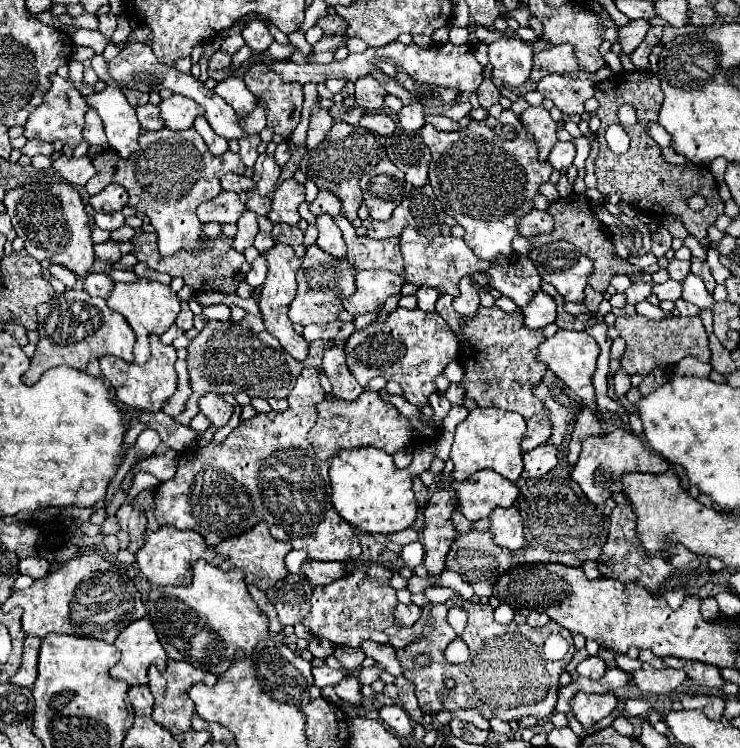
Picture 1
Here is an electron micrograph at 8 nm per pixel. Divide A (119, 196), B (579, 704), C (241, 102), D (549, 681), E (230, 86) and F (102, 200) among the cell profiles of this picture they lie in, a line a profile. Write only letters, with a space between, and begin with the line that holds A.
A F
B
C E
D

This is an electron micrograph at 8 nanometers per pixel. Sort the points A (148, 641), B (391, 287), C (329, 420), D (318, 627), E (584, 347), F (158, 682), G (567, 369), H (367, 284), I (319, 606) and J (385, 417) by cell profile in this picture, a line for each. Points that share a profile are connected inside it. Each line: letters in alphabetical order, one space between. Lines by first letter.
A
B H
C J
D I
E G
F

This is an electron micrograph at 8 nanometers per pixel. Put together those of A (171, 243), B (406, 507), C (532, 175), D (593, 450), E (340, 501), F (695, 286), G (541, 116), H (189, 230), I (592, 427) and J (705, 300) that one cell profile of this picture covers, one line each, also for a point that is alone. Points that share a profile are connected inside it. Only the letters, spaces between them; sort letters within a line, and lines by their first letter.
A H
B E
C
D
F J
G
I

